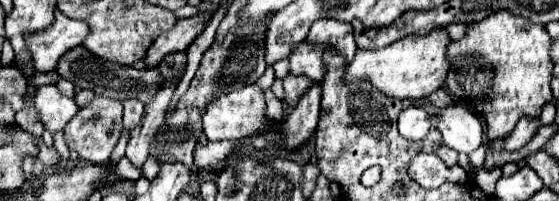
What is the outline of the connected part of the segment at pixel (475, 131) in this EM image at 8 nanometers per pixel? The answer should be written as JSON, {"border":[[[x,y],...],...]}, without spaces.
{"border":[[[460,105],[444,109],[434,119],[444,137],[444,143],[458,153],[470,155],[472,151],[476,151],[476,147],[484,143],[484,127],[480,119]]]}

